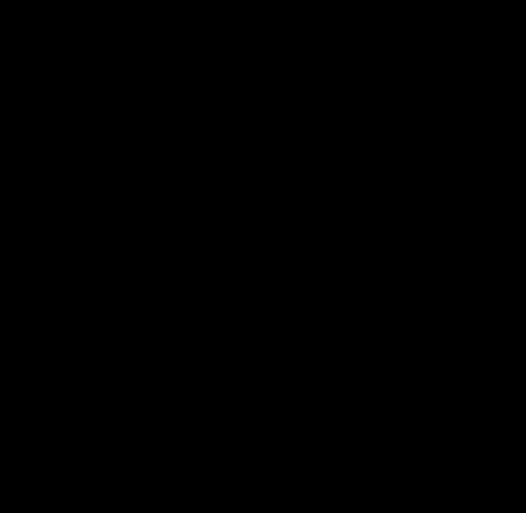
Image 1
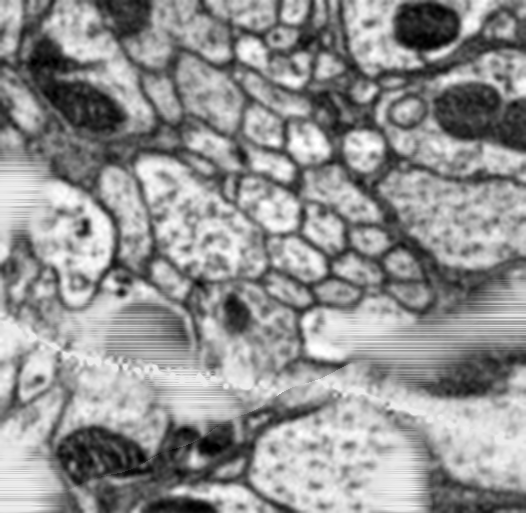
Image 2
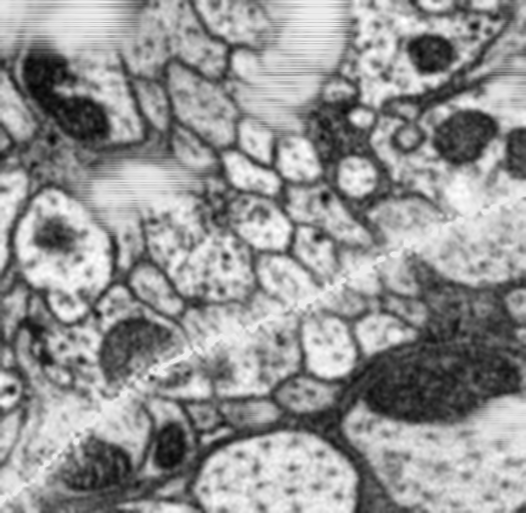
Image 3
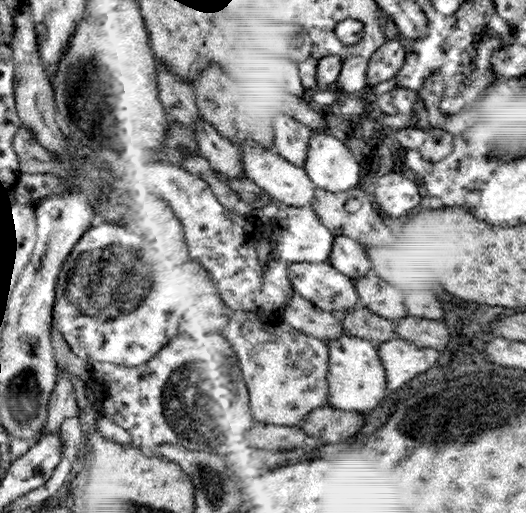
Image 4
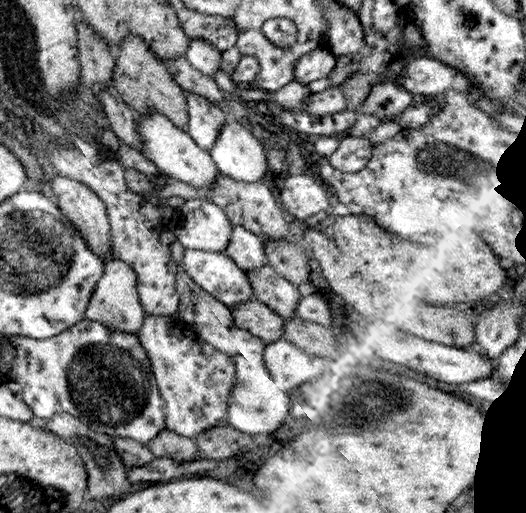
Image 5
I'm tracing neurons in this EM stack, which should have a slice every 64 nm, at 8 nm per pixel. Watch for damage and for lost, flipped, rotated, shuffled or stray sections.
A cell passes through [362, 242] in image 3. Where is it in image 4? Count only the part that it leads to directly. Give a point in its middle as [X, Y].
[366, 227]

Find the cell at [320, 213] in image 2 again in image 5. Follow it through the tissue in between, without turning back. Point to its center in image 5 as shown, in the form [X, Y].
[248, 252]

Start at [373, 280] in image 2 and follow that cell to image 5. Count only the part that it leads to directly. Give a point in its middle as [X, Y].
[279, 297]

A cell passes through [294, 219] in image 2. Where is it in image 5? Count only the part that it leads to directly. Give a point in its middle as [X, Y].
[201, 226]

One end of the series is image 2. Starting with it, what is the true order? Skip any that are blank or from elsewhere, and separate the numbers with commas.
2, 3, 4, 5

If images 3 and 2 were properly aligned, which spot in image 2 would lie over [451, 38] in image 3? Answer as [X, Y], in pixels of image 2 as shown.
[451, 10]

